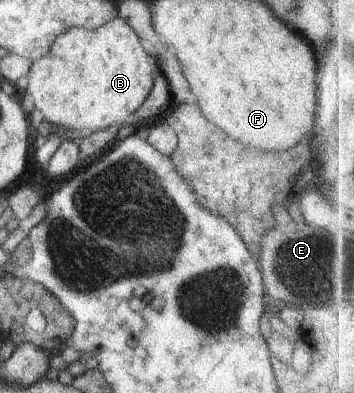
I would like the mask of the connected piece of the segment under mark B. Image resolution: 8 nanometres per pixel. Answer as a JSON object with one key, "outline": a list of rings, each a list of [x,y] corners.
{"outline":[[[118,16],[97,30],[75,27],[57,36],[49,54],[32,61],[26,90],[45,122],[74,131],[81,130],[85,134],[92,133],[122,124],[127,116],[137,112],[154,85],[153,64],[154,59],[142,48],[138,34]]]}

